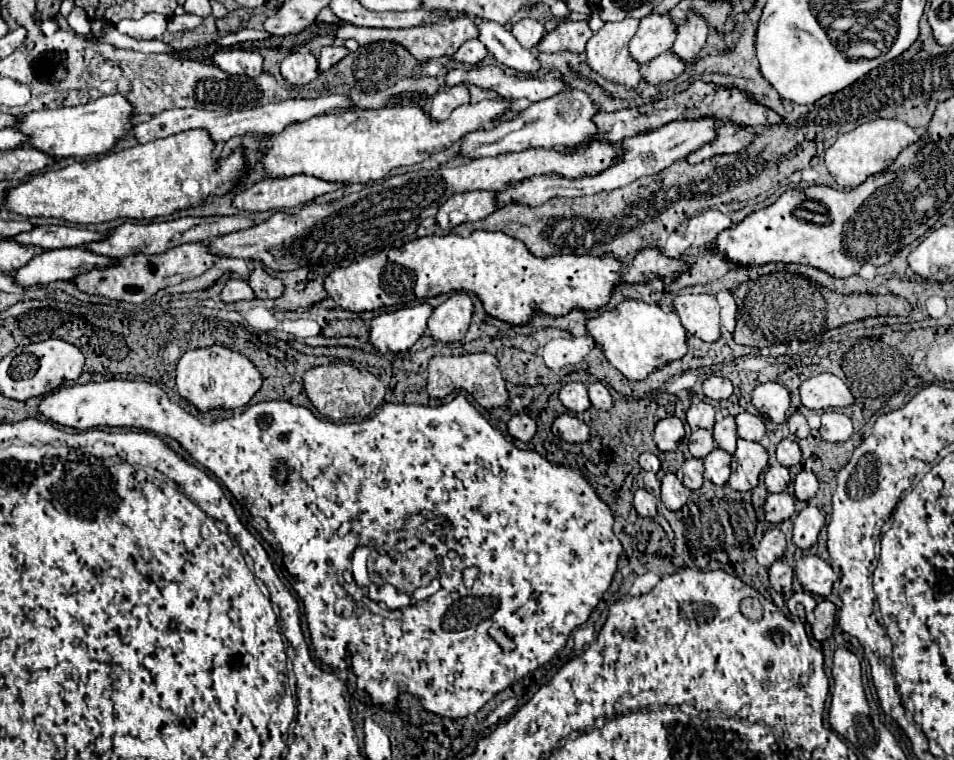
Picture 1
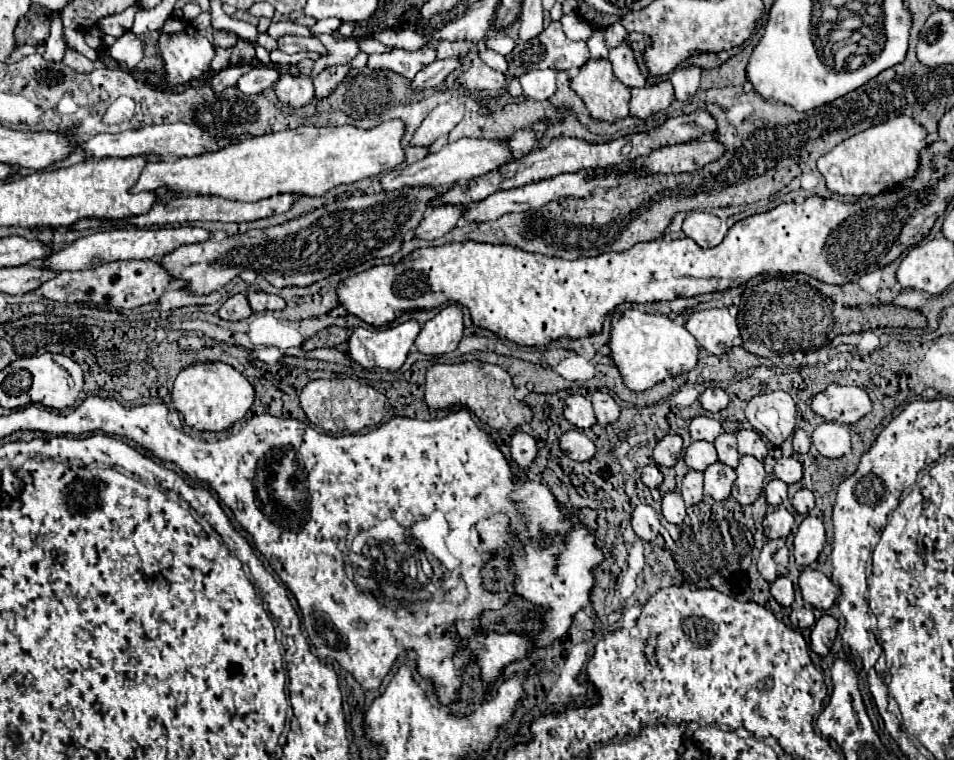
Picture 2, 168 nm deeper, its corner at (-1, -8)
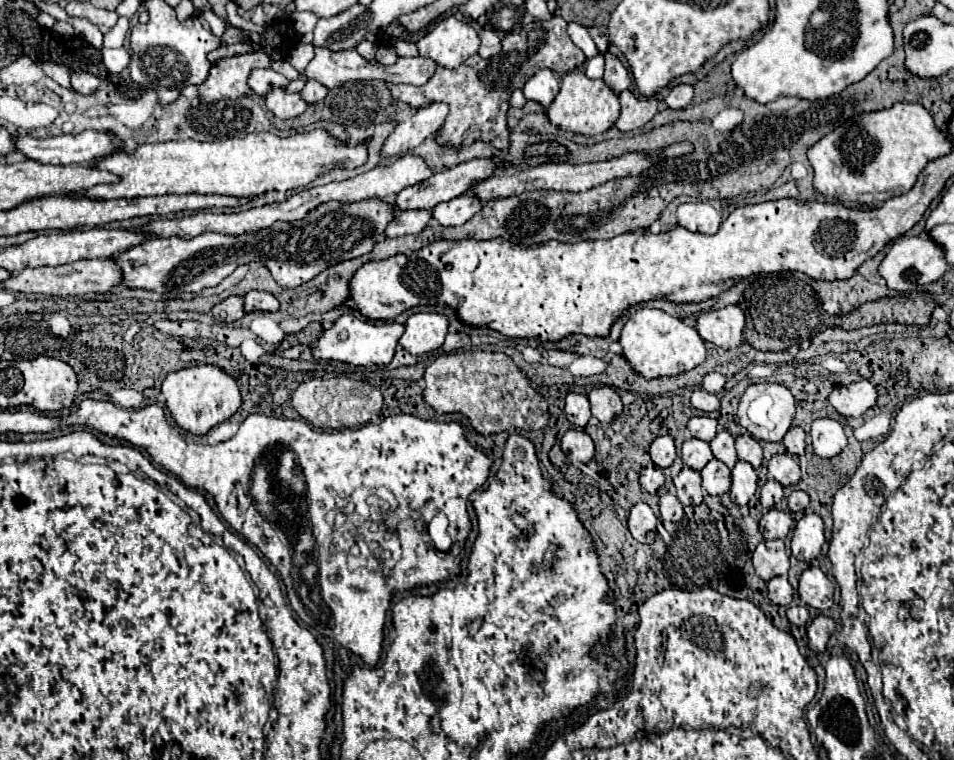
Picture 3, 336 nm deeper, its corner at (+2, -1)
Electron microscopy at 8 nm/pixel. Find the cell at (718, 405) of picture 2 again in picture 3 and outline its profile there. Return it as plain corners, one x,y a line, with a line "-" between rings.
694,389
690,403
692,403
694,409
704,411
704,413
712,413
712,411
720,409
720,397
712,395
712,393
704,391
704,389

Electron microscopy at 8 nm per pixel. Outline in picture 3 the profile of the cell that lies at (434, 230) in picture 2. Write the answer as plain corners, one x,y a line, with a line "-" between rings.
416,209
416,211
406,211
406,213
396,213
394,219
386,225
384,235
386,237
404,237
412,233
420,233
428,221
430,221
430,211
426,209

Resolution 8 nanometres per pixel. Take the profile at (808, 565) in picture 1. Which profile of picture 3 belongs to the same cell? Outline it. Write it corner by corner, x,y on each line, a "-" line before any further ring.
808,567
800,575
800,587
798,587
800,599
818,611
828,611
832,607
834,597
834,585
828,581
828,577
820,571
820,567

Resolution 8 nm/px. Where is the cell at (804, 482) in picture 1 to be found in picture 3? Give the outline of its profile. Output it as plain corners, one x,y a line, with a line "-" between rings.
794,491
790,497
788,497
788,509
792,513
800,513
800,511
806,511
808,509
808,495
804,491

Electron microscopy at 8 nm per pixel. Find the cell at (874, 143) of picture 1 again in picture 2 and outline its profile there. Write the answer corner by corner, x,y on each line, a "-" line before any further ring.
897,116
873,128
867,128
817,160
817,168
825,176
827,188
841,196
873,196
893,188
917,170
917,154
925,148
925,128
907,116

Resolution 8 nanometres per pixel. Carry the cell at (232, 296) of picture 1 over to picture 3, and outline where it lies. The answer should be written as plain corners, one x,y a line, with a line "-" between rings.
228,297
226,301
218,303
212,309
212,315
216,321
224,321
224,323
232,323
244,317
244,299
242,297

